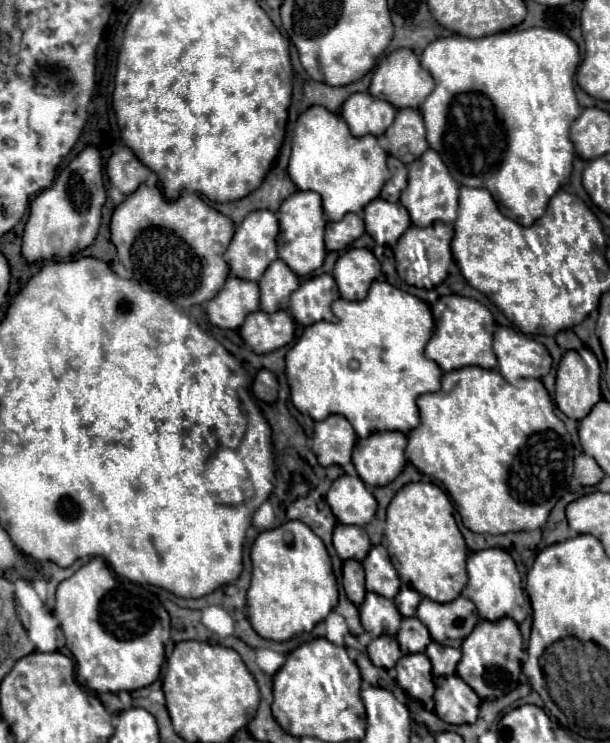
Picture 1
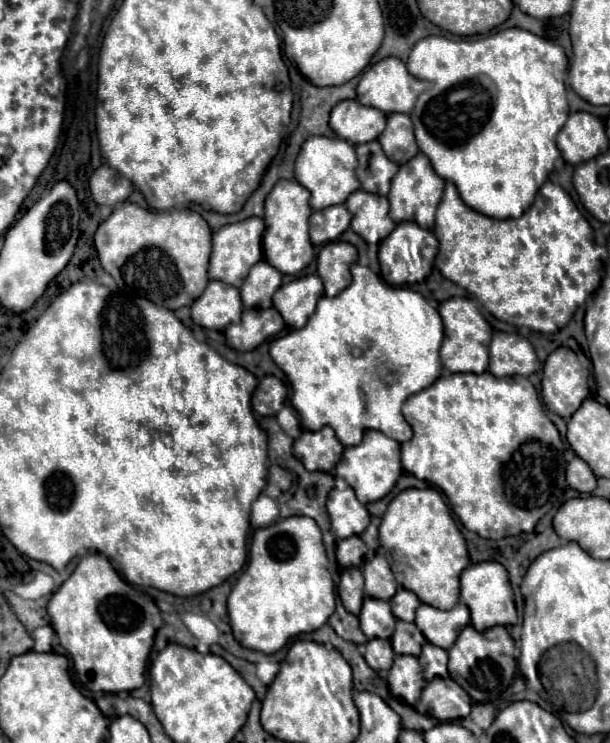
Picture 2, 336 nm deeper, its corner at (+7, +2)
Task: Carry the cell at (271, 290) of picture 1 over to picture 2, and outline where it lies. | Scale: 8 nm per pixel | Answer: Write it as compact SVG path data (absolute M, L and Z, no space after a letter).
M266 261L256 263L246 277L246 283L240 287L242 303L250 307L272 307L272 295L282 283L282 273L270 267Z

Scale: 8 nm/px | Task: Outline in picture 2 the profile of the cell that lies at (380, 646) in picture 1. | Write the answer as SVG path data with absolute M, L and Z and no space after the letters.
M370 639L366 643L364 659L374 671L388 671L394 661L394 649L388 639Z

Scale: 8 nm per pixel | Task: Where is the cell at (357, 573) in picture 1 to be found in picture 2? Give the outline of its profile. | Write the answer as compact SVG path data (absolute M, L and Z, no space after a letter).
M358 567L342 571L338 595L340 595L346 611L358 615L358 611L362 609L362 601L364 601L364 579L362 579L362 571Z

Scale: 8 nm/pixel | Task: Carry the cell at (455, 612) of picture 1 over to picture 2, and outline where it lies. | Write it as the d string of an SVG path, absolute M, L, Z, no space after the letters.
M458 603L456 607L442 611L430 605L420 605L416 615L416 627L424 633L424 637L436 647L450 649L458 631L470 623L470 611L466 605Z

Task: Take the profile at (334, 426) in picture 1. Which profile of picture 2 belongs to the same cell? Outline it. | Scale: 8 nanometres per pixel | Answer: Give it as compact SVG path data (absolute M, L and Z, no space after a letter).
M322 427L320 431L304 431L294 441L294 457L298 457L308 471L330 473L342 457L342 451L344 447L330 427Z

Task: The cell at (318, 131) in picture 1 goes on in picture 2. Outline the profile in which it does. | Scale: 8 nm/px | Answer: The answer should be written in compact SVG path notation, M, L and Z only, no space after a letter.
M316 135L316 137L308 137L306 143L302 145L294 171L296 171L296 181L312 193L310 207L314 211L318 211L318 209L326 209L330 205L344 203L350 193L360 189L360 183L354 173L356 167L358 167L358 159L354 155L354 147L348 141L344 141L340 137Z

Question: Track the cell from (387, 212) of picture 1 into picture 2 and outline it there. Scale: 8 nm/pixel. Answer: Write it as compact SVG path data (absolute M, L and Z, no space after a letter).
M358 189L354 191L354 195L350 195L350 199L346 199L346 207L352 213L350 227L368 245L380 243L396 227L396 223L388 215L388 199L382 195Z

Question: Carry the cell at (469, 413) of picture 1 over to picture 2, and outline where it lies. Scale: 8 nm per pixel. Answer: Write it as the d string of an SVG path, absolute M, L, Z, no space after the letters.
M488 371L482 375L448 373L428 389L412 395L402 413L414 431L414 437L401 444L402 467L416 479L438 487L468 531L486 539L532 533L538 519L562 501L568 489L564 481L564 445L560 445L560 433L542 411L538 393L526 377L496 379Z

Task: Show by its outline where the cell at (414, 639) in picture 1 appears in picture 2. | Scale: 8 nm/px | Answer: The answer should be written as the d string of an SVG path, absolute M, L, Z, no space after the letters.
M396 623L396 631L392 635L392 647L394 653L398 655L414 655L418 657L422 651L422 645L426 643L424 635L418 631L418 627L414 623Z

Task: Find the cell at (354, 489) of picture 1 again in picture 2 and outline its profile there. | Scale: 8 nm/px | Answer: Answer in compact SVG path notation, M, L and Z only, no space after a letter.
M334 487L328 495L328 513L330 513L330 523L332 531L336 533L338 539L346 539L350 535L360 535L368 523L370 523L370 513L366 505L362 505L354 491L350 487L338 489Z

